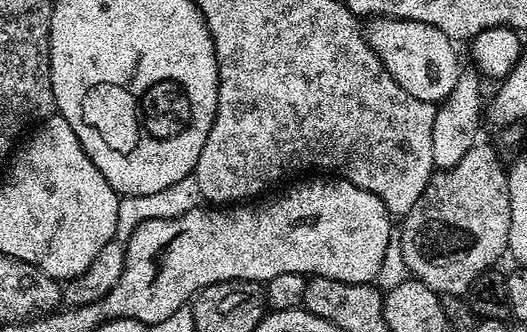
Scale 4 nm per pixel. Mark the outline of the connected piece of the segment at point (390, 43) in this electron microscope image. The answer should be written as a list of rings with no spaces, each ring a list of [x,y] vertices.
[[[373,16],[363,25],[363,29],[368,45],[374,54],[378,54],[390,78],[394,78],[406,94],[414,94],[414,98],[422,98],[422,102],[439,105],[454,90],[462,71],[460,56],[456,53],[457,45],[442,34],[438,26],[400,20],[397,16]]]

